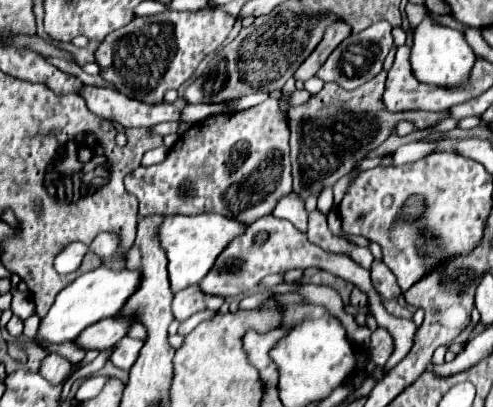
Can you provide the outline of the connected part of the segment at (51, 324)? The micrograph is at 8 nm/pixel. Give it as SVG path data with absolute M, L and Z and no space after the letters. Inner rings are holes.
M99 266L91 272L81 274L73 284L63 288L63 292L59 292L59 296L57 296L55 304L51 306L49 314L39 324L37 344L41 340L49 340L49 342L55 342L55 344L65 342L65 340L75 340L87 326L95 324L97 320L119 314L119 310L129 300L129 296L135 292L135 288L139 288L139 280L141 280L141 272L139 270L129 270L129 268L119 268L117 270L117 268Z

